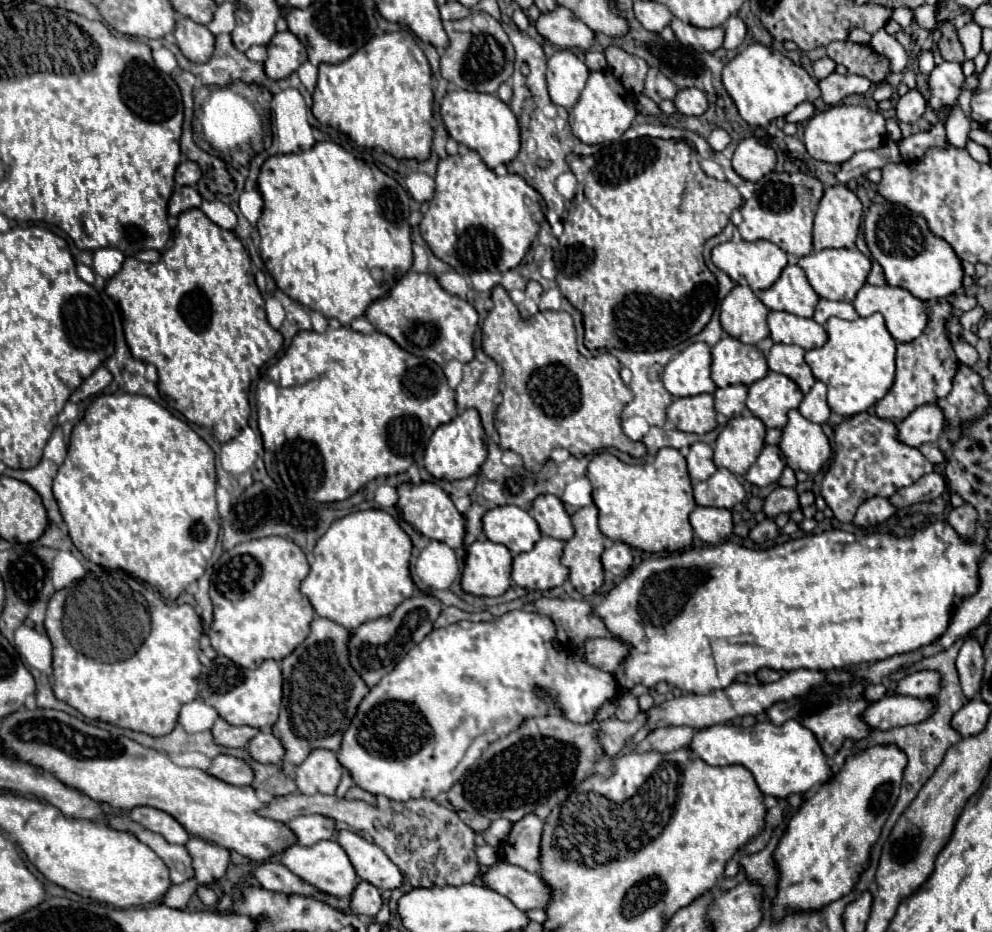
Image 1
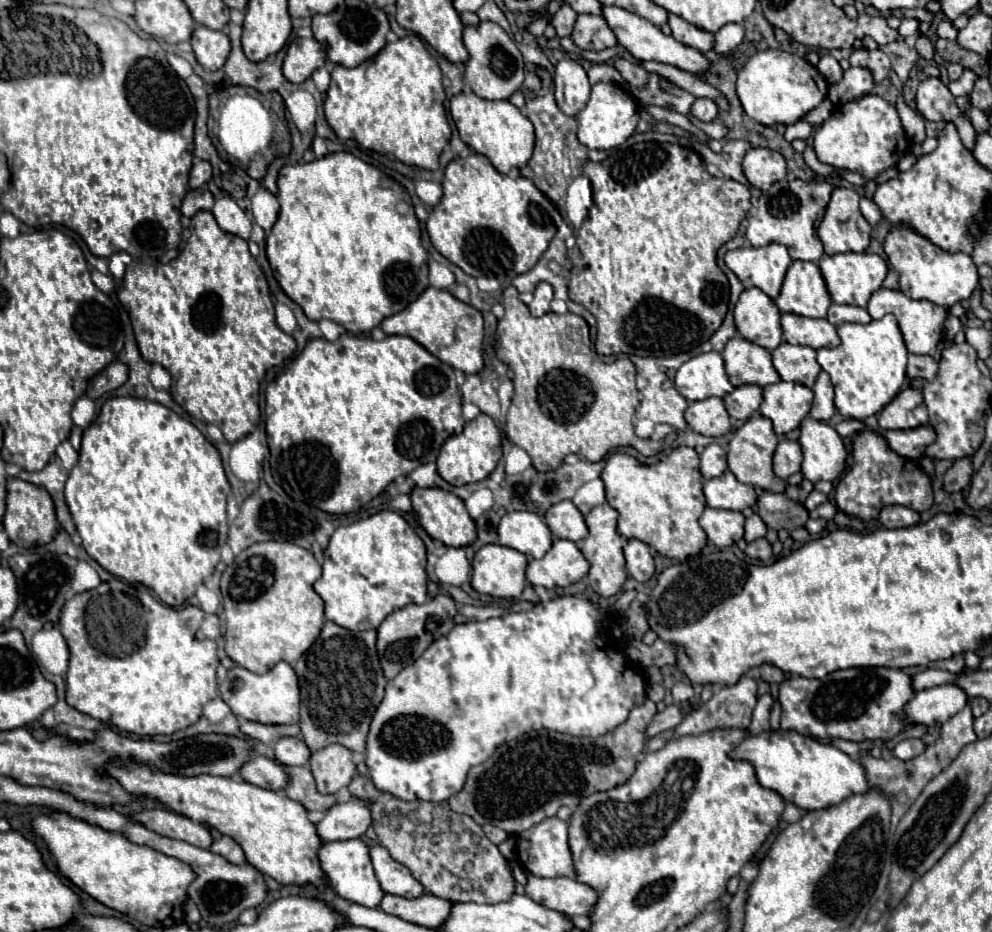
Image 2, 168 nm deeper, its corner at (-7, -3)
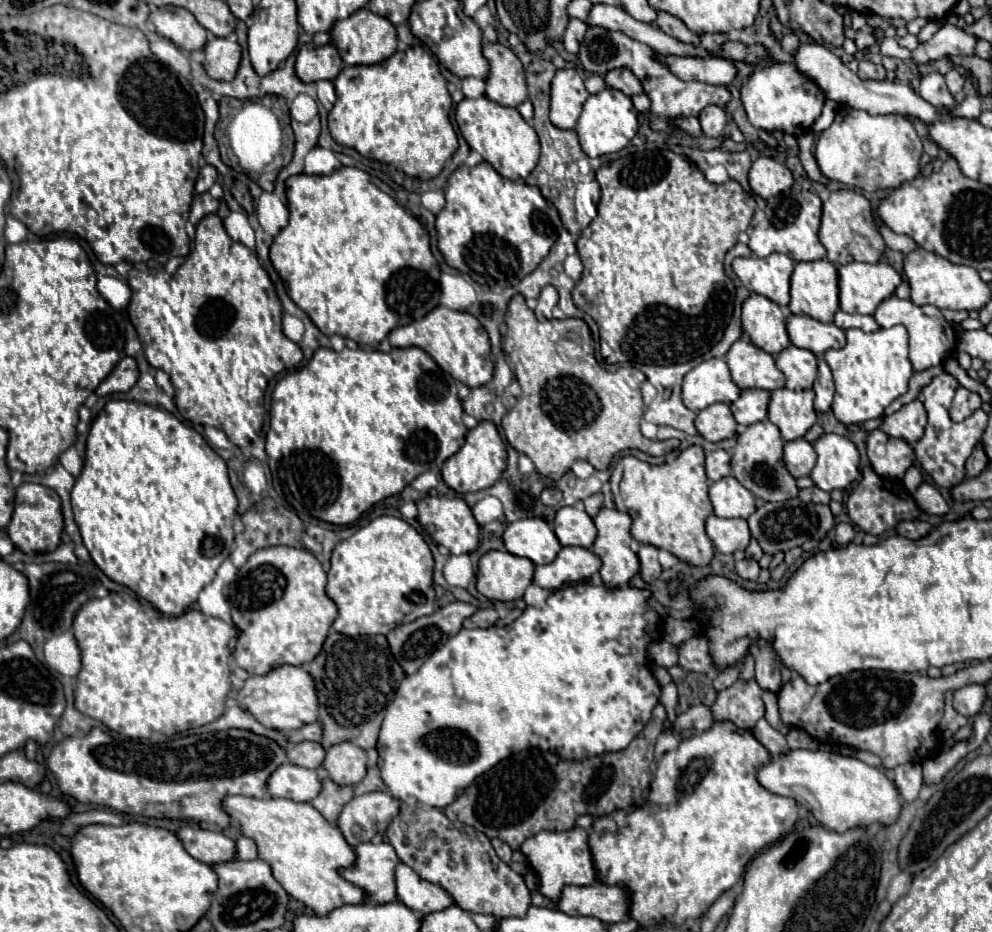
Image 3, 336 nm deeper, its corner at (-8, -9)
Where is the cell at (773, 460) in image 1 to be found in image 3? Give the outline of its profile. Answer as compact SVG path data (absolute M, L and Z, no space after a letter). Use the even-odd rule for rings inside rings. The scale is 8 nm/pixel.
M795 439L795 441L787 441L783 447L783 461L785 467L789 469L789 473L793 473L793 477L805 477L809 475L809 471L815 465L815 451L813 445L807 443L805 439Z

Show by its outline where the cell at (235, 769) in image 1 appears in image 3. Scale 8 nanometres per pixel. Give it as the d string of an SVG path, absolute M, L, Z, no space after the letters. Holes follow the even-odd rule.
M279 765L269 781L267 793L271 797L285 797L291 801L311 801L321 791L321 781L315 771L297 765Z

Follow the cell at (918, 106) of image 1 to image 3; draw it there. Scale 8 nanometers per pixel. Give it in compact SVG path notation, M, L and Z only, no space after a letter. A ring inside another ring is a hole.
M927 73L921 77L921 85L919 85L919 95L929 101L931 105L937 105L939 109L947 111L953 109L955 105L955 99L953 95L949 93L947 85L945 85L945 79L941 73Z

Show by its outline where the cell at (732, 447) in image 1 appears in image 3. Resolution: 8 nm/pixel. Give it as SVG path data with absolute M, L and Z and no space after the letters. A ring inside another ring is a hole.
M771 421L753 423L737 437L737 445L731 457L733 477L763 501L785 501L795 497L799 491L795 479L789 475L789 471L783 465L783 445L785 441L779 435L777 425L773 425Z

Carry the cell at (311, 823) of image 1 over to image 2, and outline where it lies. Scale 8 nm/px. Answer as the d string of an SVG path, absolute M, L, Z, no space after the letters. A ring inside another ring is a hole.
M352 797L346 803L336 803L316 827L322 841L346 841L362 837L370 825L370 803Z

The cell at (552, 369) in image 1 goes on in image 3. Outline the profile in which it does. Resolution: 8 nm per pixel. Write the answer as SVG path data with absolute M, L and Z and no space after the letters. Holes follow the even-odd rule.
M513 295L503 343L505 353L513 351L523 367L523 373L517 375L523 393L501 426L509 445L525 453L543 477L561 479L577 459L589 461L595 469L607 469L613 455L623 449L665 455L679 447L679 439L651 441L641 435L641 383L645 375L639 369L637 373L633 369L623 369L621 373L605 371L593 357L591 331L583 319L537 321L525 299Z

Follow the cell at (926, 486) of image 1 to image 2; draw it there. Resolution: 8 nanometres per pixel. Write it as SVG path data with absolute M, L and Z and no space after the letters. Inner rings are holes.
M962 457L962 459L954 461L954 465L944 475L944 489L950 493L962 491L964 487L968 487L972 473L974 473L972 457Z

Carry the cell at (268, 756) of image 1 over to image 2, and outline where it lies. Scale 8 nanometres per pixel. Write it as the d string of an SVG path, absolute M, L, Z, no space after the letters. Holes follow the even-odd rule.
M284 737L274 745L276 759L284 765L304 765L310 759L310 749L302 737Z

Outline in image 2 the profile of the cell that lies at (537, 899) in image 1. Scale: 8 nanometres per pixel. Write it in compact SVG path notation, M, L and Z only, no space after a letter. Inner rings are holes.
M528 875L526 893L534 901L544 903L544 907L556 909L566 915L590 915L598 901L596 889L572 877L540 879L540 877Z

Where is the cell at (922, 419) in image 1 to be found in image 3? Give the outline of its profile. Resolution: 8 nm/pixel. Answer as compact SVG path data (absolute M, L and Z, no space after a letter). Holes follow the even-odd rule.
M875 429L867 437L867 455L877 475L903 477L913 465L913 447L901 439L889 437L881 429Z

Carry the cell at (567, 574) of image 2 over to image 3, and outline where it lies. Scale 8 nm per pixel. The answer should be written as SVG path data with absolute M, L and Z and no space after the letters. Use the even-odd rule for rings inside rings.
M563 547L555 561L547 563L547 565L539 565L535 567L535 575L533 575L533 583L555 591L579 581L589 579L595 571L599 571L601 561L595 553L591 553L585 547Z

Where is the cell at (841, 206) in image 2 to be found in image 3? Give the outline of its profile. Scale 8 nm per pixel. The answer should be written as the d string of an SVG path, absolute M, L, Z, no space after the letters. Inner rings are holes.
M851 189L831 191L829 199L823 203L819 241L827 249L827 259L835 265L843 265L849 261L877 263L885 249L885 241L877 231L875 217L871 215L871 203L861 193Z

